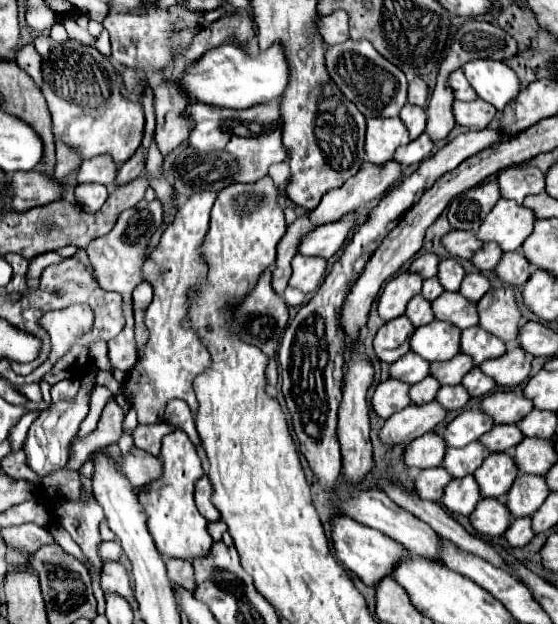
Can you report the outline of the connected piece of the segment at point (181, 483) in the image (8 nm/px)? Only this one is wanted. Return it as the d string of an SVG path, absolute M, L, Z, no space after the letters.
M175 429L173 433L163 437L159 459L163 463L161 477L151 481L151 485L145 485L137 493L139 503L147 513L147 529L157 545L157 551L165 559L193 561L193 557L205 557L211 551L213 539L207 531L207 519L199 513L193 501L193 487L195 481L203 475L203 469L187 433Z

